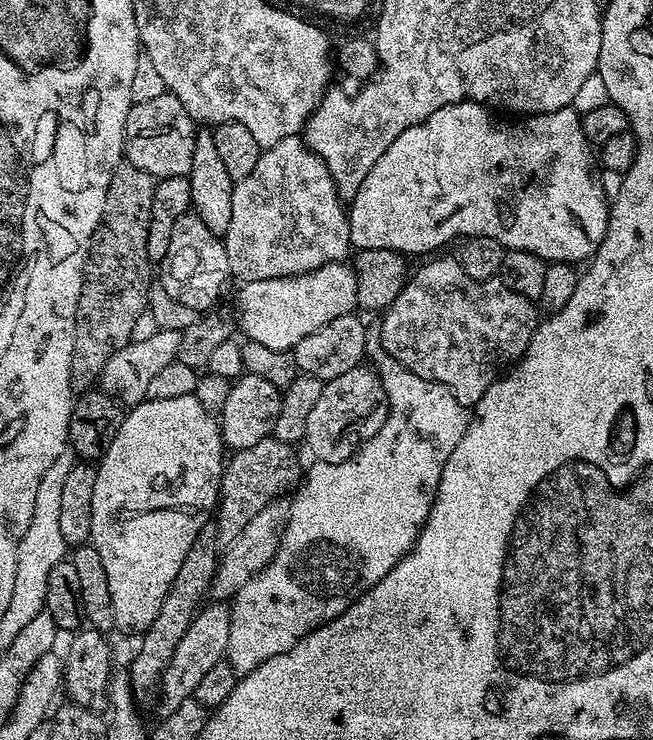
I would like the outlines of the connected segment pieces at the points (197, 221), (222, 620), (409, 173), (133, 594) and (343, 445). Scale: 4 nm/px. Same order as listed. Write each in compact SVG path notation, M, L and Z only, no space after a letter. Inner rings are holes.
M193 214L178 218L178 222L174 222L174 234L170 234L166 258L158 264L158 283L164 287L166 294L185 306L208 310L219 298L227 280L230 280L230 273L223 239L206 230L201 218Z
M224 602L205 603L196 613L186 634L182 634L182 642L178 642L178 646L174 646L174 654L170 658L166 670L160 675L158 693L160 692L161 713L167 714L178 710L178 706L182 706L184 700L195 697L198 681L213 666L218 666L220 660L227 657L231 617L232 609Z
M463 100L450 106L442 106L442 110L434 110L430 118L426 118L421 124L410 126L386 146L382 158L374 162L370 174L362 178L362 186L358 188L354 198L347 205L348 225L350 226L350 238L352 248L389 248L401 254L408 252L432 252L451 240L459 241L469 236L485 236L494 238L503 244L505 249L517 248L523 252L534 254L545 262L556 264L576 264L587 261L598 250L598 246L604 240L606 226L608 225L609 197L601 186L597 173L592 173L594 168L594 148L589 144L586 134L582 130L580 121L581 113L569 106L562 110L543 112L537 116L524 116L523 118L504 118L508 120L495 120L493 113L485 105L475 104L472 100Z
M195 394L182 398L162 398L161 400L143 400L141 404L129 407L121 419L118 430L114 434L114 442L106 450L106 454L95 465L94 498L92 499L92 534L90 543L96 547L102 557L102 567L106 569L106 582L110 582L110 606L114 606L114 622L119 631L143 634L158 618L158 610L162 610L162 602L174 582L174 574L182 566L182 558L186 558L186 550L198 538L200 529L209 523L214 509L220 499L220 478L224 474L226 463L226 445L220 438L220 426L217 417L207 412L198 402Z
M361 366L338 374L338 378L327 381L318 403L306 418L306 434L303 443L308 444L315 459L321 464L346 462L356 455L364 443L382 426L388 417L388 395L382 386L379 375L371 367Z

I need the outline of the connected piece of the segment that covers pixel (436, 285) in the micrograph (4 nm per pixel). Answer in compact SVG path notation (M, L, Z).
M444 256L441 260L432 260L429 264L424 264L420 269L413 271L410 278L404 284L403 290L398 294L398 298L394 298L394 302L390 307L383 309L380 320L380 344L387 355L392 356L402 366L406 366L406 370L410 370L414 374L418 374L418 378L423 380L436 380L442 386L446 386L454 394L454 398L458 398L458 402L462 402L465 406L475 406L482 398L482 394L486 394L486 390L494 381L500 379L502 373L509 366L516 363L521 356L524 355L528 348L528 343L533 334L536 333L538 323L538 315L536 316L537 305L531 300L522 298L522 294L514 294L514 290L510 290L510 286L506 286L499 280L493 278L491 280L475 280L470 278L470 274L466 274L466 270L462 270L459 259Z

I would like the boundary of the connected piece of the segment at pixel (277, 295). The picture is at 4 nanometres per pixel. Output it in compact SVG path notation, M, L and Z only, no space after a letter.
M347 263L327 264L313 272L301 276L286 278L266 278L265 280L250 280L239 285L240 293L236 296L235 323L244 331L244 340L262 342L262 346L270 346L270 350L289 351L296 347L306 334L314 334L314 330L326 326L326 322L334 322L334 318L349 315L357 307L356 274Z

